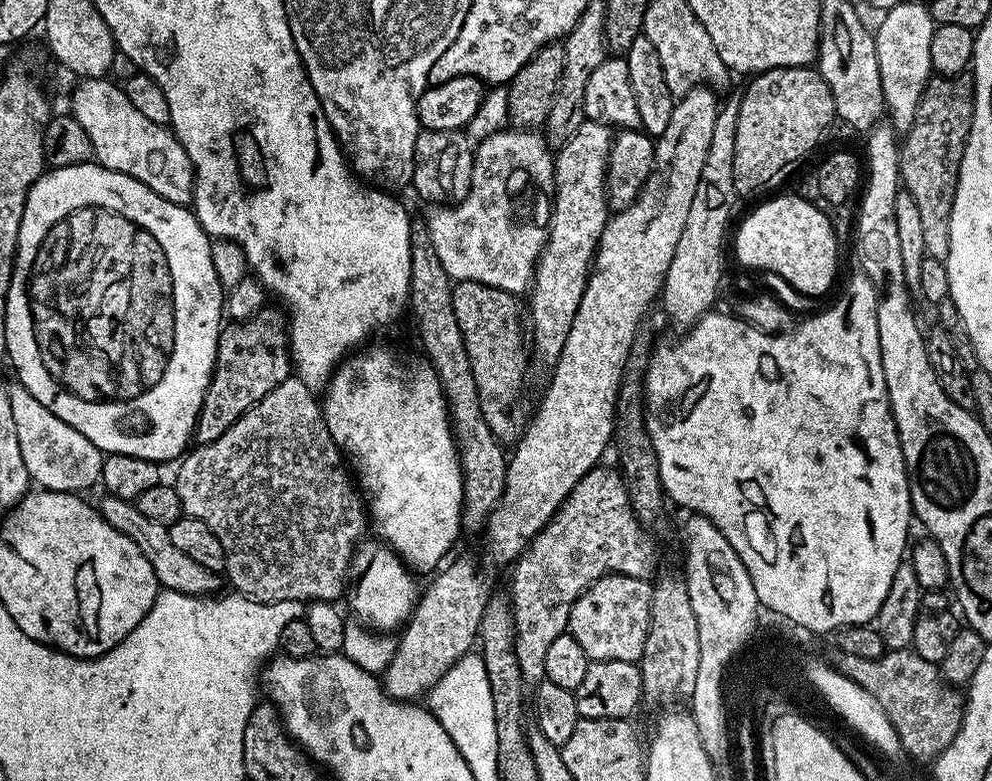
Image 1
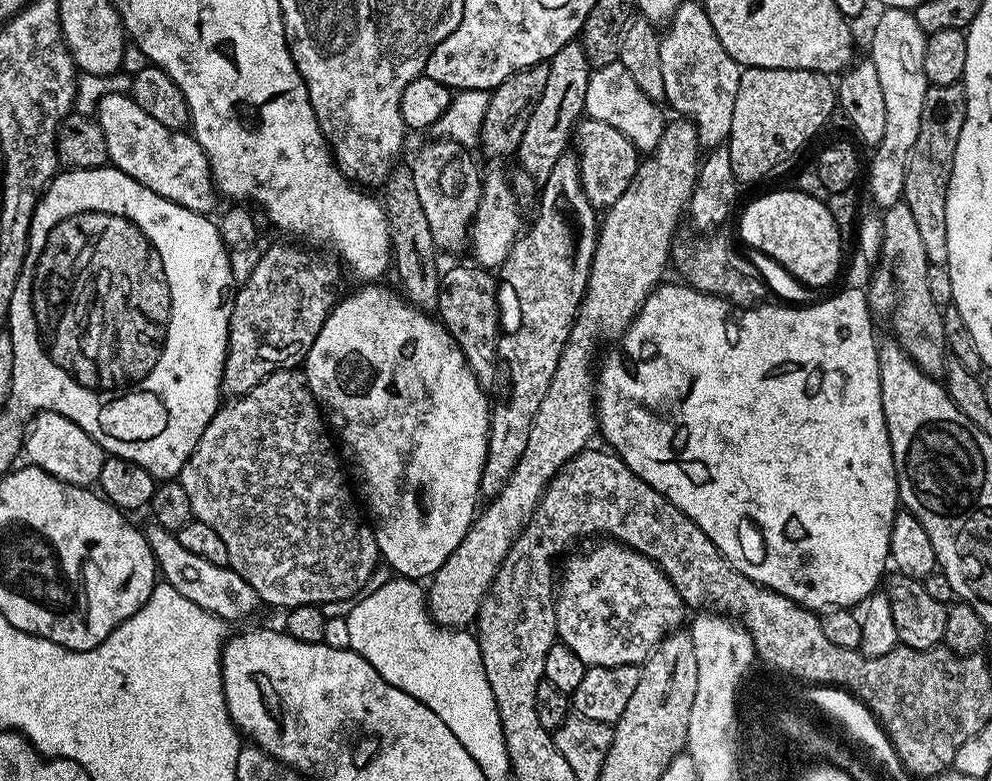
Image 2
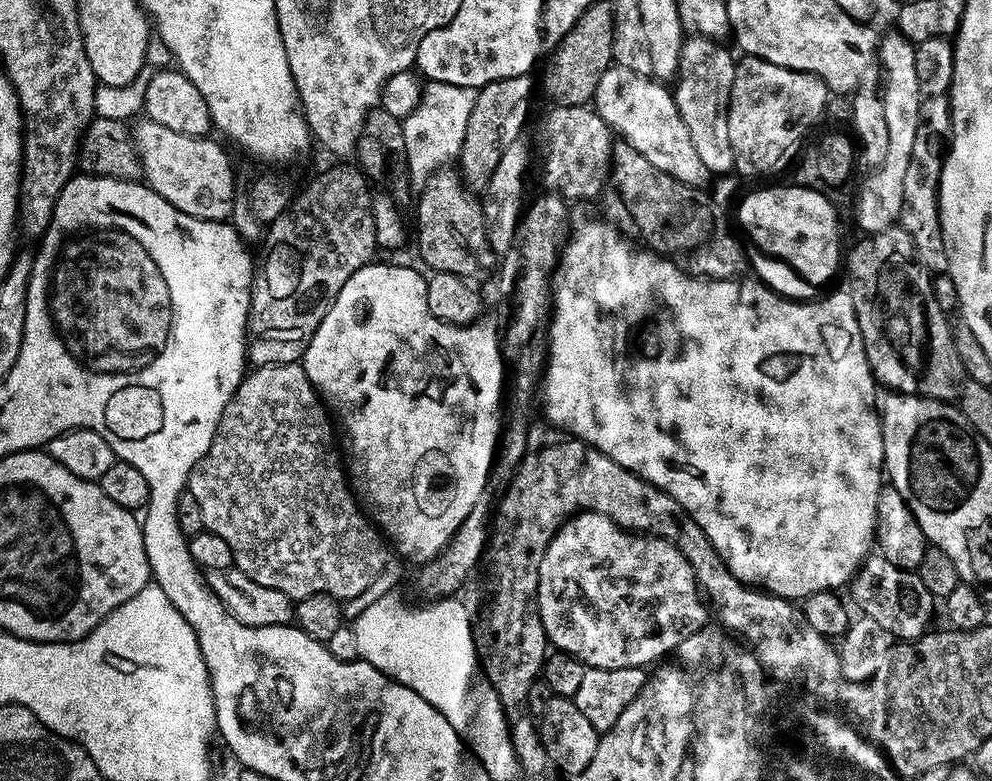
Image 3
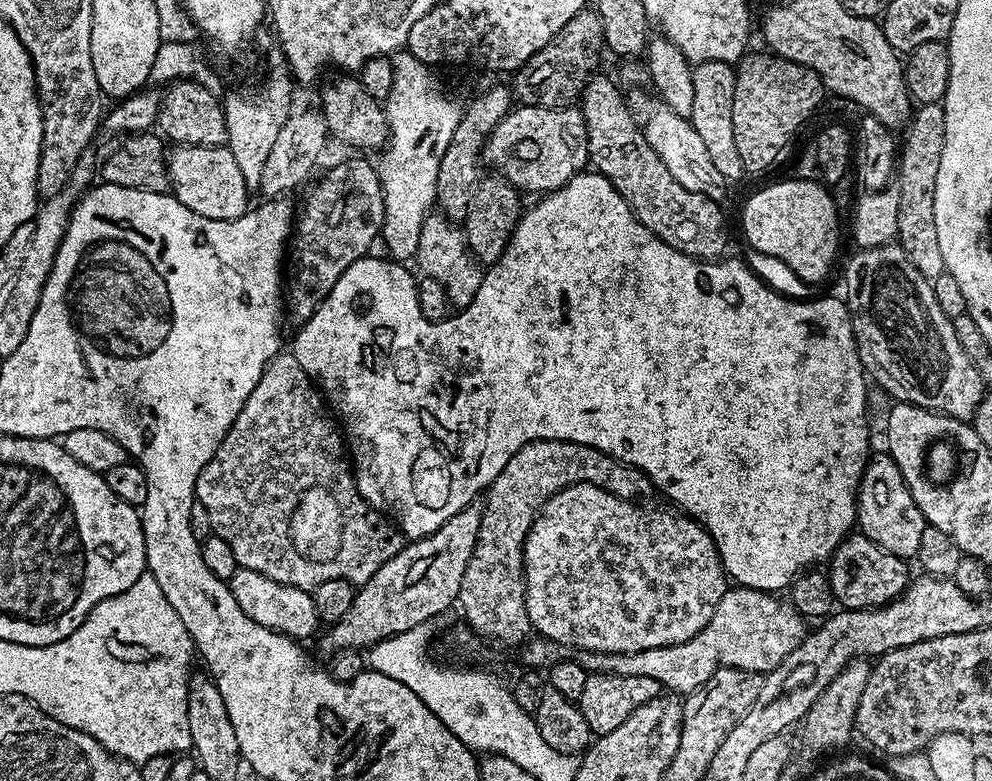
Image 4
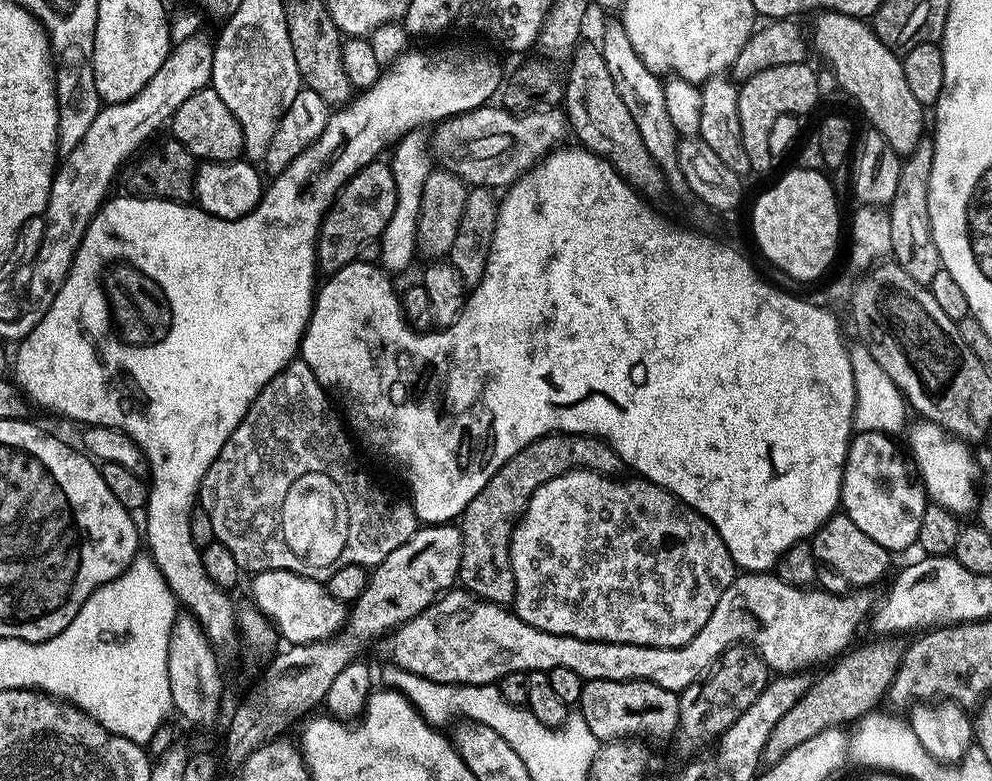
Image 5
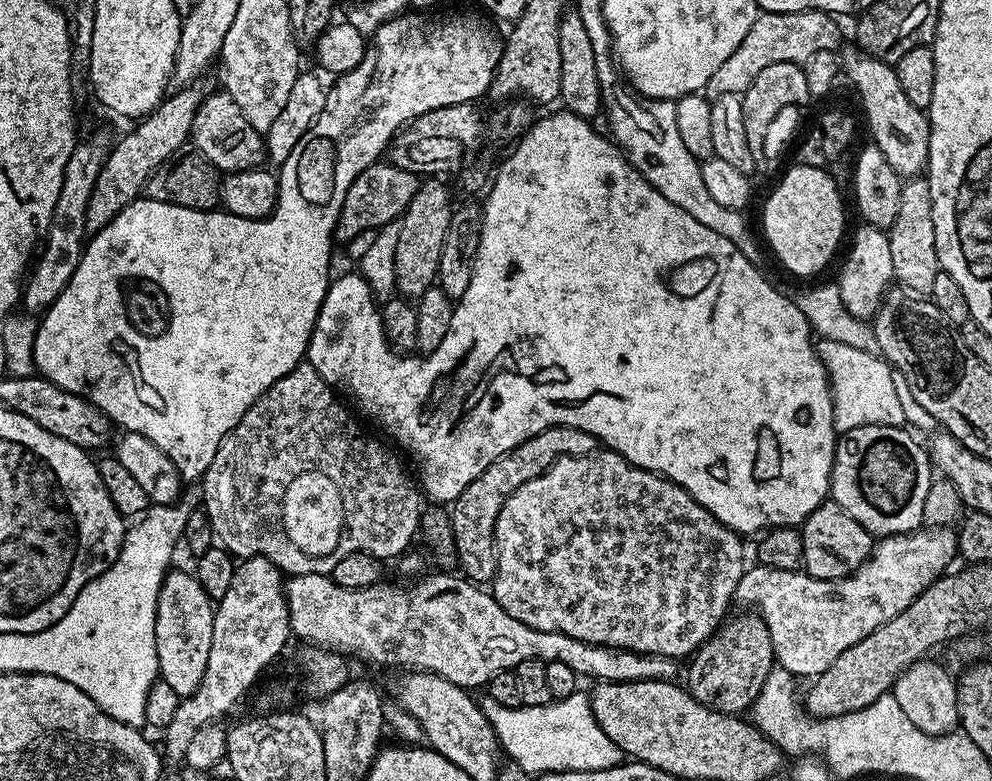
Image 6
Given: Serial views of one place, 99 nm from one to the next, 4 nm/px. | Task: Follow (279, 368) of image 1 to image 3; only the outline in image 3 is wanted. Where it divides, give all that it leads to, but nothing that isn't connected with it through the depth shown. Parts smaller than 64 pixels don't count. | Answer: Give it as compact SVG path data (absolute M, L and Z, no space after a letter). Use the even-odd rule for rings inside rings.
M340 162L337 168L328 168L316 176L301 192L295 193L288 209L267 225L264 246L264 265L259 265L258 278L252 282L252 297L248 311L248 358L253 365L294 364L303 357L310 338L318 330L322 318L330 310L338 290L346 286L350 274L373 263L376 242L376 223L372 213L373 193L368 193L370 181L359 167L351 168Z

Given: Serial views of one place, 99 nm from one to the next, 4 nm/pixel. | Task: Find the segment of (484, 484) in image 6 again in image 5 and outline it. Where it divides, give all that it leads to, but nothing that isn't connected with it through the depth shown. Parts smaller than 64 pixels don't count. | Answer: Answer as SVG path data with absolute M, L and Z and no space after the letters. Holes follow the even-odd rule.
M570 432L539 436L537 440L532 440L527 444L521 452L514 454L514 458L510 458L510 462L503 464L498 470L498 474L494 474L494 478L490 478L490 482L486 482L486 486L482 486L482 490L474 498L474 502L470 502L470 506L466 506L464 515L458 520L464 543L458 580L477 600L489 600L491 604L501 606L511 605L515 601L514 570L510 566L510 538L512 531L516 528L516 522L526 510L526 506L530 502L534 490L538 490L538 486L550 482L550 478L558 478L562 474L573 472L576 468L585 468L591 472L600 472L603 476L612 476L623 473L620 471L625 471L626 465L620 459L619 454L607 442L599 440L597 436Z

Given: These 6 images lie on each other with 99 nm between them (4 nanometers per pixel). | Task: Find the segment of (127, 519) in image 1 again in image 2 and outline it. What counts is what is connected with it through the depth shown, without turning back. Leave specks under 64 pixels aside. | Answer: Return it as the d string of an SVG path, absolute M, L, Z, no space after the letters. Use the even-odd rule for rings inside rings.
M155 522L149 523L149 528L145 527L143 534L154 554L163 583L174 586L174 590L178 590L182 598L190 598L194 606L202 606L202 610L225 622L244 620L256 607L261 607L260 595L231 566L219 568L214 566L214 562L206 562L206 558L198 558L198 554L190 554L190 550L185 550L182 542L178 542L175 532L167 532Z

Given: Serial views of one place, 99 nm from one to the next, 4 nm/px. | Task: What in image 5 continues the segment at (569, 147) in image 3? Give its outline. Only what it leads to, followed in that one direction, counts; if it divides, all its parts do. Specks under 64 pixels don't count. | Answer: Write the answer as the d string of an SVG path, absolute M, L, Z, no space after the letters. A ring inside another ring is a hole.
M501 106L492 107L476 108L472 112L463 112L461 116L439 121L434 128L436 133L430 136L430 152L439 167L447 168L465 184L504 190L535 164L539 164L549 152L561 147L565 143L564 135L569 135L570 125L568 117L560 110L531 110L517 114Z

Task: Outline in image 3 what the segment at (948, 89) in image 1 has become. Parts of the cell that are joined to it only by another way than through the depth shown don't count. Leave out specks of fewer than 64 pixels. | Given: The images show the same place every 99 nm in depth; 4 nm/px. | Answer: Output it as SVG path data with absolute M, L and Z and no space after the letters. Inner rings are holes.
M925 96L918 110L918 134L914 138L914 151L910 153L910 167L906 170L902 190L902 210L899 227L910 234L916 258L932 274L948 271L946 238L940 221L940 183L944 159L952 147L952 101L948 96Z

